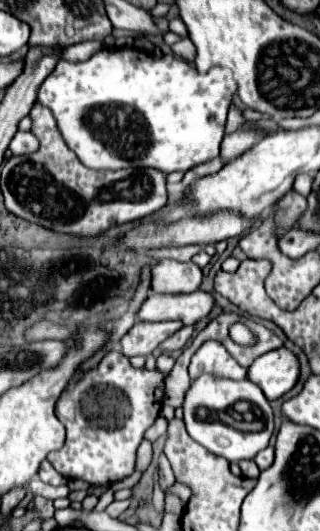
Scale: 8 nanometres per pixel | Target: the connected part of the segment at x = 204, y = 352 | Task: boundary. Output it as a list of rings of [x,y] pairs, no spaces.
[[[206,340],[196,350],[196,354],[192,356],[192,362],[190,362],[190,378],[196,378],[196,376],[200,376],[204,372],[226,376],[226,378],[234,378],[234,380],[242,380],[248,374],[248,370],[242,368],[230,356],[230,352],[222,344],[218,344],[216,340]]]

